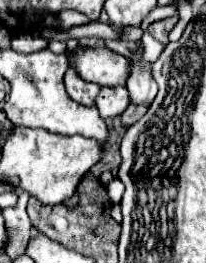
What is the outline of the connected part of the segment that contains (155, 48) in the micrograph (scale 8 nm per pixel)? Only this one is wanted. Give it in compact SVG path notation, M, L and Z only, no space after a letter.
M148 31L143 33L141 41L145 49L143 59L141 60L141 66L143 66L151 58L159 58L164 49L164 45L155 40Z

